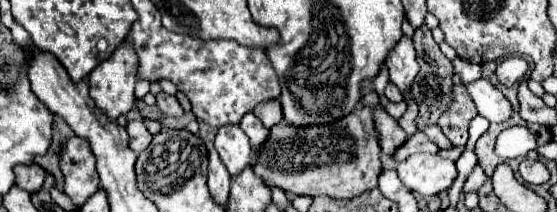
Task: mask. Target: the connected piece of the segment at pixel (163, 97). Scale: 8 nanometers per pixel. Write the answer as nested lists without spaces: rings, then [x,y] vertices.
[[[165,92],[157,94],[157,108],[161,114],[167,114],[167,116],[183,116],[183,108],[177,102],[177,98],[169,96]]]

